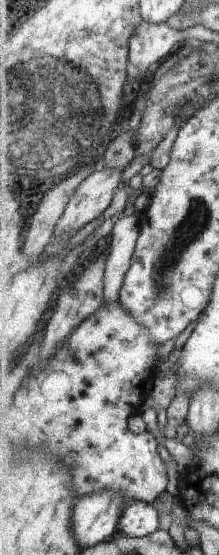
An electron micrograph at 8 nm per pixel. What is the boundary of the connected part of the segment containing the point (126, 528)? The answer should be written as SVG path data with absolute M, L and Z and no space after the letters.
M134 501L126 506L119 525L119 533L132 538L146 538L160 531L160 514L154 503Z

